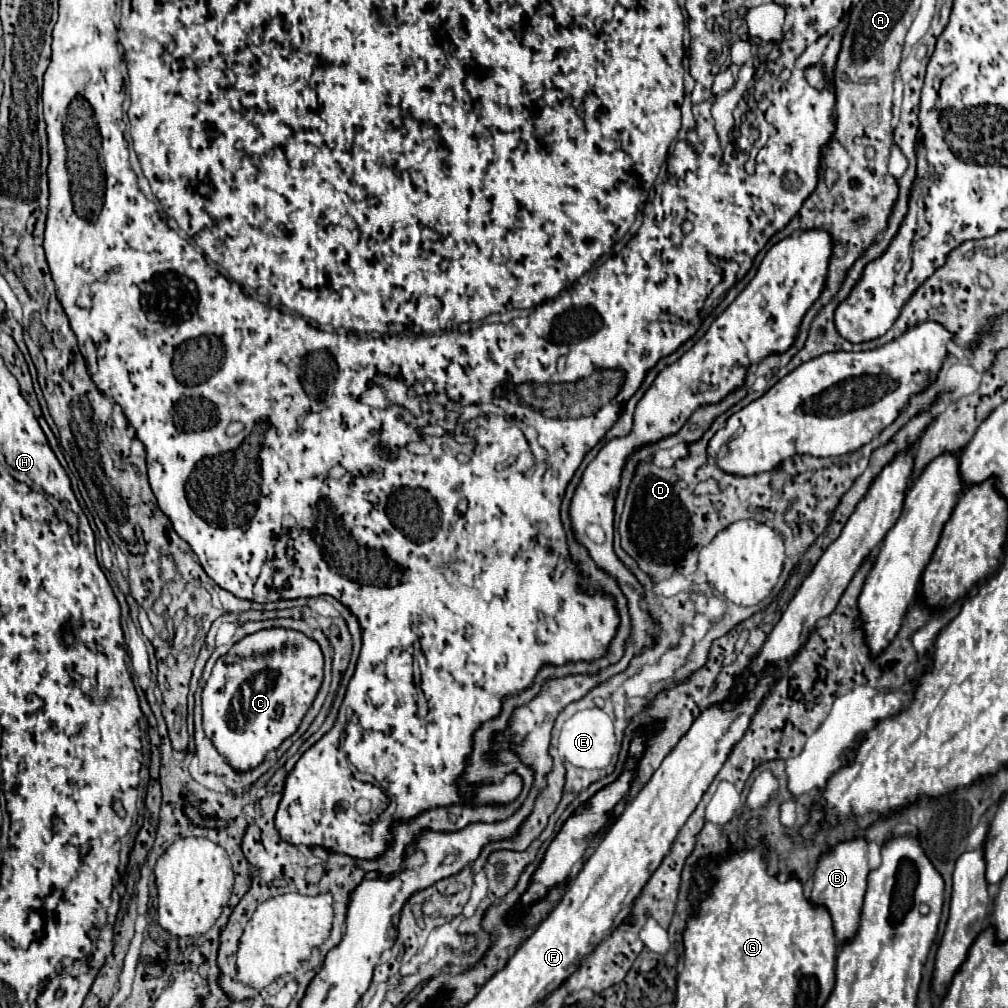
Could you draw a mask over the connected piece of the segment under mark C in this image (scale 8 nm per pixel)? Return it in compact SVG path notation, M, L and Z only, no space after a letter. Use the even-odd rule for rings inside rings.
M266 628L248 634L218 658L206 680L202 692L204 732L234 768L250 770L298 730L318 694L322 676L322 650L304 632Z

